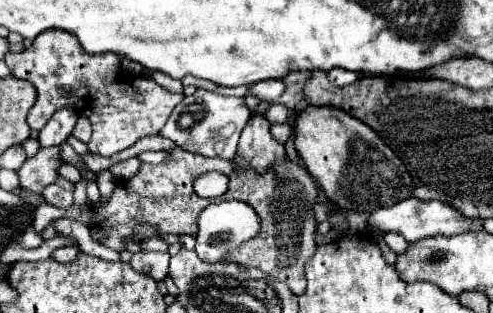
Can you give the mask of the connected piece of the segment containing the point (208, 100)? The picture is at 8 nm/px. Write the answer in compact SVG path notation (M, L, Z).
M199 88L193 96L183 98L183 102L175 106L173 114L169 116L167 124L161 128L159 134L173 140L179 148L193 154L201 154L209 158L213 156L233 158L241 130L245 128L245 122L249 122L249 118L251 118L251 110L247 108L245 98L221 96Z

